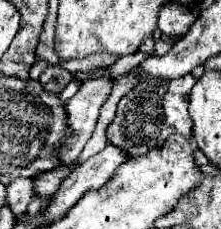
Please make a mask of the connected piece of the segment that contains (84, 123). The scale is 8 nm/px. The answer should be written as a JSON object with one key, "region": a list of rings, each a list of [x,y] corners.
{"region":[[[87,79],[79,87],[77,95],[67,101],[67,119],[71,125],[71,137],[67,137],[67,145],[59,149],[59,165],[75,165],[79,153],[89,141],[99,109],[111,93],[111,81],[107,79]]]}

